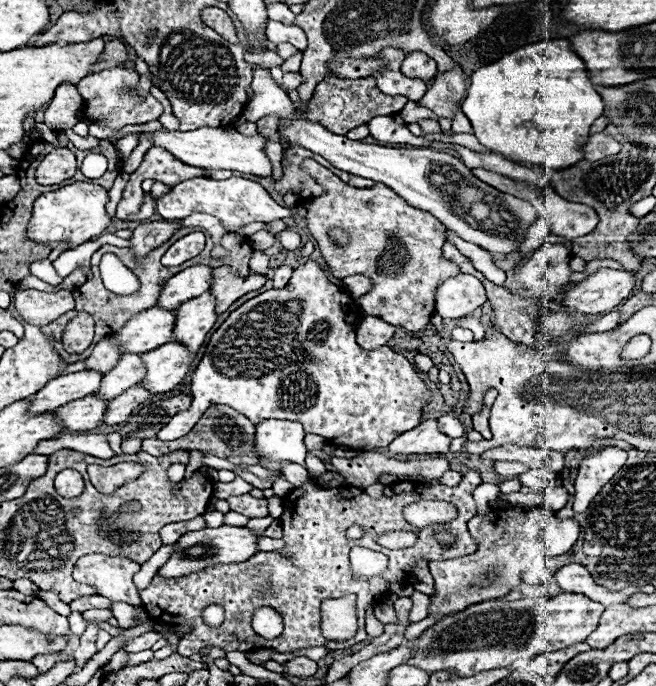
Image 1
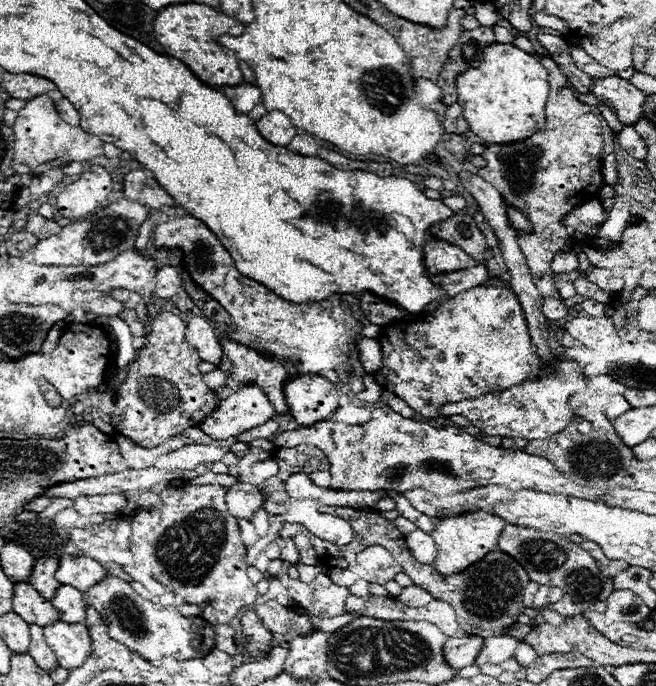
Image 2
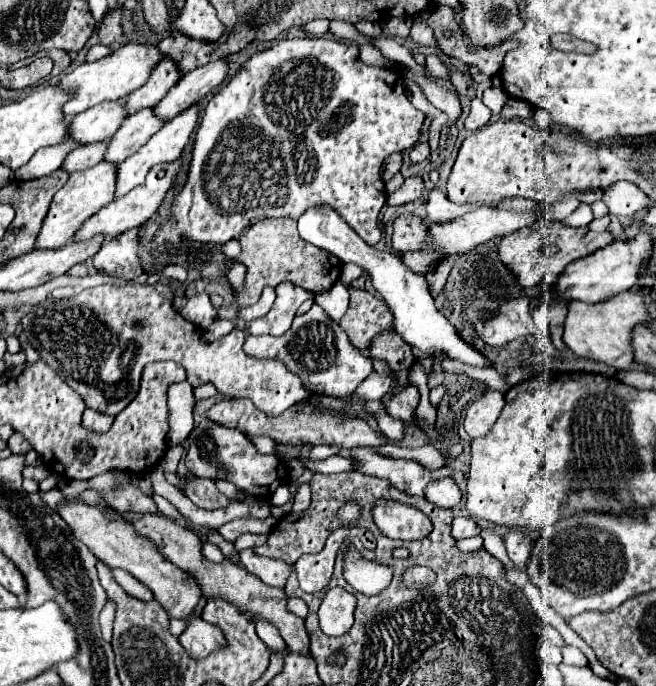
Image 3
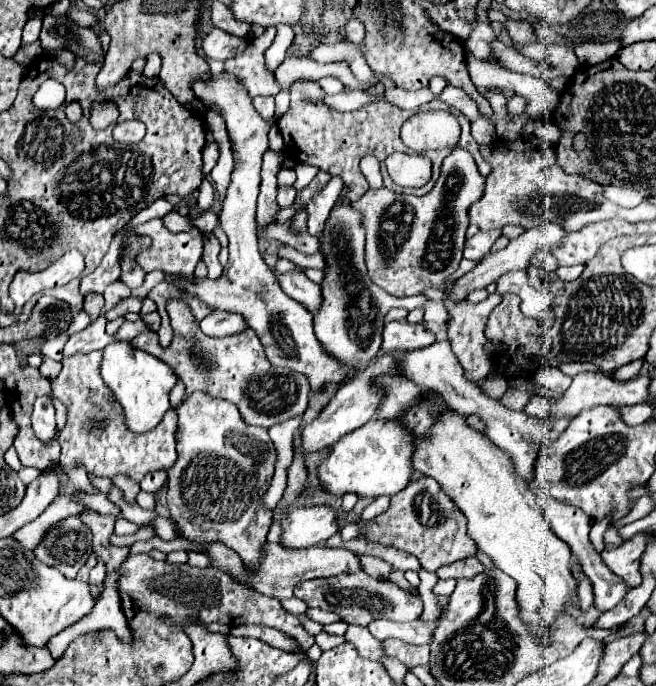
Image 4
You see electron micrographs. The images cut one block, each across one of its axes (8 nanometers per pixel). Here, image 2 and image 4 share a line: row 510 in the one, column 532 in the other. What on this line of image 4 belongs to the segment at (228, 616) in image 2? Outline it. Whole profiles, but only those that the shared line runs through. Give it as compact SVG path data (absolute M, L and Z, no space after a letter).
M536 136L518 138L514 142L494 140L492 144L480 146L480 154L492 164L484 196L468 208L470 224L476 224L480 230L502 228L506 224L516 224L526 230L542 224L558 224L566 232L574 232L590 222L622 214L622 208L604 198L600 184L566 174L556 162L556 146L546 140Z

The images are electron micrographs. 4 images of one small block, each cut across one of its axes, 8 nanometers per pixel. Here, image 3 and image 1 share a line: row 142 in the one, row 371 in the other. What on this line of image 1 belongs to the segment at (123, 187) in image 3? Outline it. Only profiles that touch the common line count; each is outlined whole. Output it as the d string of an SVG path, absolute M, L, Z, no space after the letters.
M176 342L164 344L152 352L144 352L142 362L146 366L146 376L138 382L138 386L146 388L152 394L170 392L184 380L192 360L194 354L190 354L182 344Z

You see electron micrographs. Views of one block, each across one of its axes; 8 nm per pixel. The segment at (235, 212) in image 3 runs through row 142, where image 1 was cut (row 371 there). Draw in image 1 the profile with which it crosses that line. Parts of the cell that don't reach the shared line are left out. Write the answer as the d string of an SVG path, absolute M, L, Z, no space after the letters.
M304 262L300 268L296 268L292 272L292 278L290 282L286 284L286 288L282 290L266 290L262 294L258 294L256 298L244 302L238 310L234 310L226 322L212 334L208 346L206 346L206 352L200 360L200 364L196 366L194 374L192 374L192 382L190 382L190 388L192 388L192 404L188 410L184 412L178 412L176 416L172 416L172 420L158 432L158 438L160 440L176 440L176 438L182 438L184 434L188 434L194 424L200 420L200 416L204 414L206 408L214 406L214 404L226 404L226 406L232 406L234 410L238 410L240 414L244 414L246 418L250 418L254 424L262 422L262 420L268 420L268 418L292 418L296 422L302 422L304 431L306 434L318 434L318 436L324 436L328 440L336 440L338 446L348 446L348 448L354 448L354 450L366 450L366 448L386 448L388 442L392 442L392 438L400 436L404 430L412 430L412 426L416 426L416 422L420 422L420 416L422 416L422 408L430 402L430 390L426 388L426 384L420 380L418 372L414 370L414 366L400 354L392 352L390 348L380 348L380 350L364 350L356 344L356 324L358 324L358 318L360 318L360 310L356 306L356 302L352 300L352 296L348 292L344 292L340 286L332 284L328 280L328 276L322 272L322 268L318 266L318 262Z

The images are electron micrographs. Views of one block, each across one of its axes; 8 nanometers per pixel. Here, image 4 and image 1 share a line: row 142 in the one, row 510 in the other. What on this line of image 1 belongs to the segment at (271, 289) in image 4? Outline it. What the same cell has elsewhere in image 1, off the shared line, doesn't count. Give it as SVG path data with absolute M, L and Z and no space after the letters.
M242 494L242 496L230 496L228 504L230 504L230 510L234 510L238 514L244 514L248 518L268 516L268 500L266 498L258 500L250 494Z

